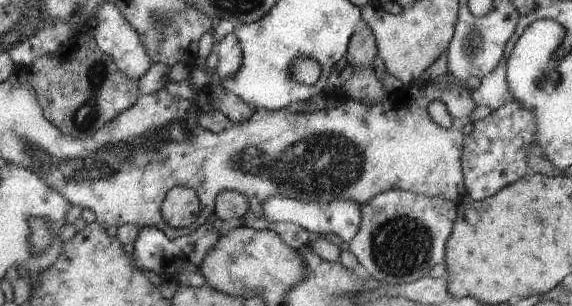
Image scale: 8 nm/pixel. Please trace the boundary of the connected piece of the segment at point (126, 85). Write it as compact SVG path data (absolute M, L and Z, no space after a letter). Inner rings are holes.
M82 30L72 35L66 44L62 44L56 52L38 58L31 67L27 68L29 85L32 86L36 100L42 106L44 118L56 126L63 135L76 140L90 138L97 130L108 124L124 110L132 108L138 102L140 86L134 78L124 76L110 55L104 54L97 46L93 34Z

